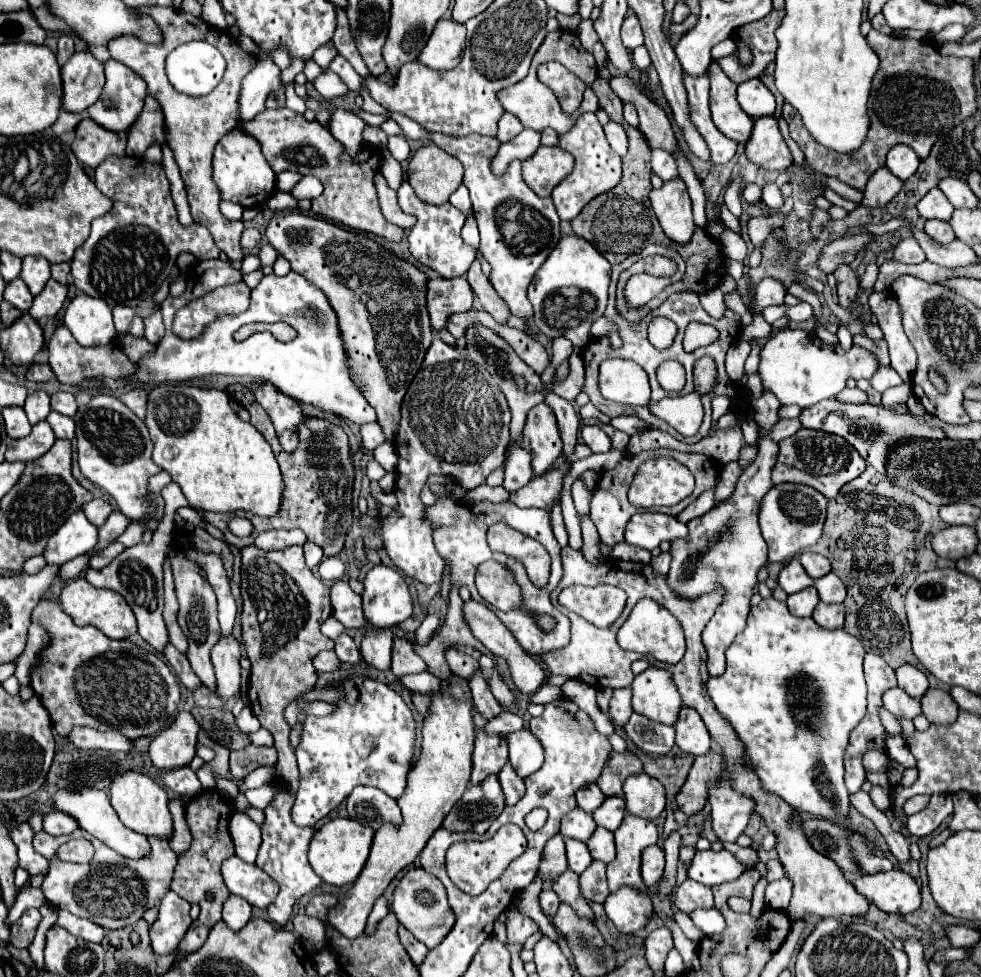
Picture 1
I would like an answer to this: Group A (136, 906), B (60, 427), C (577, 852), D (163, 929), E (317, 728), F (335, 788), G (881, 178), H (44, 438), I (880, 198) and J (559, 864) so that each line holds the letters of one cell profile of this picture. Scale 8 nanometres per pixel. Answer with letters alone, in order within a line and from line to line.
A
B
C
D
E F
G I
H
J

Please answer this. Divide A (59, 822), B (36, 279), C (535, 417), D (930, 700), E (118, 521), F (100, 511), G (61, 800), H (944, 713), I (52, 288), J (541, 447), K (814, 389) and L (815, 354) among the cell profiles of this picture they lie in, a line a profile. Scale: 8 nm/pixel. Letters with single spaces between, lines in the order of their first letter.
A
B
C J
D H
E
F
G
I
K L

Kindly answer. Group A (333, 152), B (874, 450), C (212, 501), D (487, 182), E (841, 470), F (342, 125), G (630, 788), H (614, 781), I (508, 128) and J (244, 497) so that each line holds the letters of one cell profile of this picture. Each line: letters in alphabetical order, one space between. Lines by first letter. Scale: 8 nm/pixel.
A
B
C J
D
E
F
G
H
I

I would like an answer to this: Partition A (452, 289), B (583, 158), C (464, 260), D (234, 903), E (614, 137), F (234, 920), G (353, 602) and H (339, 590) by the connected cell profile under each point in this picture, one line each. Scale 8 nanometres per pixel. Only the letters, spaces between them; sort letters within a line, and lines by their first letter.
A
B
C
D F
E
G H

